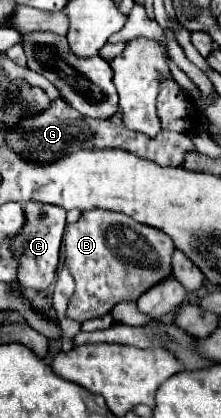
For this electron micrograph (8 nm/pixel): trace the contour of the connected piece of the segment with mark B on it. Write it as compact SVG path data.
M90 209L76 223L66 225L66 267L74 275L76 291L68 303L66 317L84 323L102 317L116 303L140 297L150 285L172 273L172 239L150 225L136 223L124 213Z

